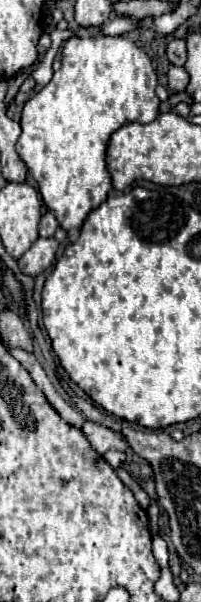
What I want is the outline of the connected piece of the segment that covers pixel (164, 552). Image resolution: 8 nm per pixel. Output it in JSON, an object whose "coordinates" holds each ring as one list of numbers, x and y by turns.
{"coordinates":[[156,537,154,539,154,545,152,545,152,551,154,551,154,557,156,557,156,563,162,567,168,567,168,547,166,547,166,541,162,537]]}

